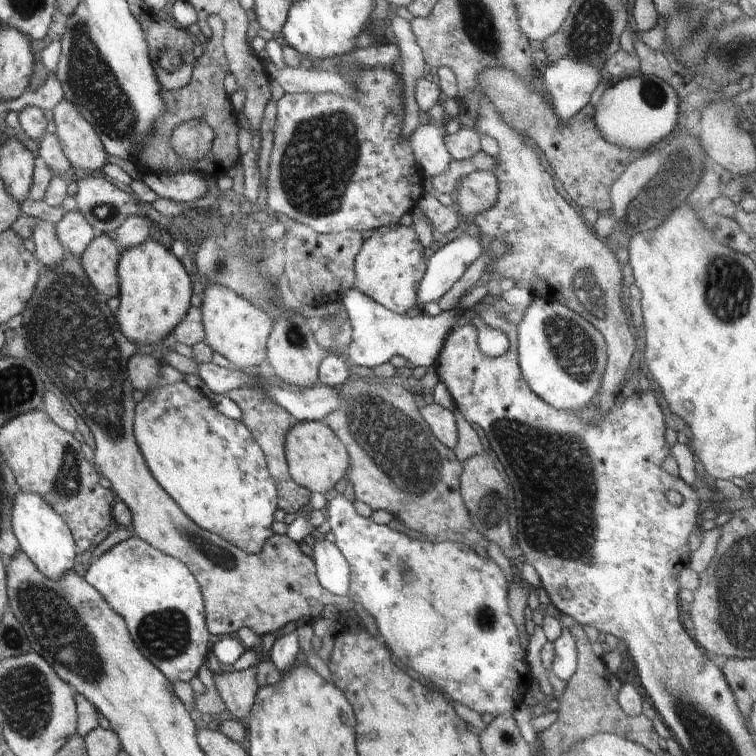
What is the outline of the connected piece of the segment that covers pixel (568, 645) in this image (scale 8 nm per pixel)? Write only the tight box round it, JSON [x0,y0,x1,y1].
[549,627,577,680]

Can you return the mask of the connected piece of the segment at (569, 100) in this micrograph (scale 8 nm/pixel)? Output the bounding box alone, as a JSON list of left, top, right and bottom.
[540,58,601,124]

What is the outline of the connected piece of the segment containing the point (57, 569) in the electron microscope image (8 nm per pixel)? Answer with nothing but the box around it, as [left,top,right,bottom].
[11,491,79,581]

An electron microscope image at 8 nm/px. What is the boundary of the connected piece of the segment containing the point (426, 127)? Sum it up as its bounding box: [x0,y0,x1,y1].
[409,118,453,176]

